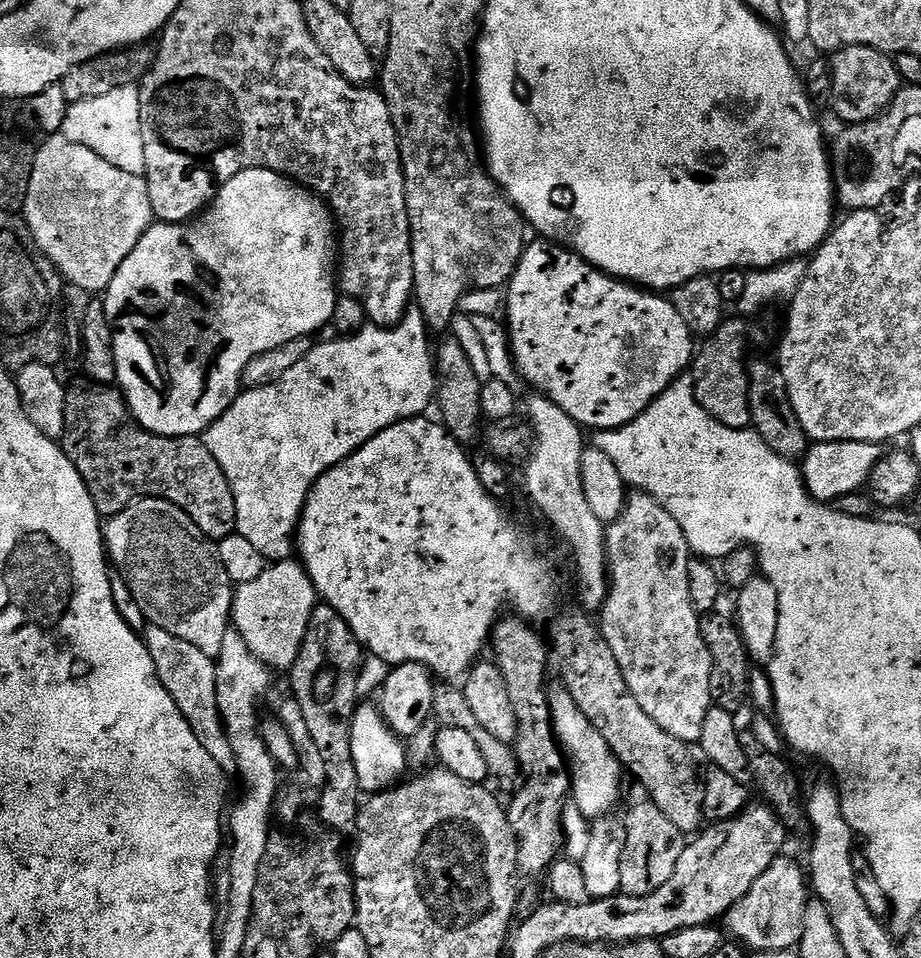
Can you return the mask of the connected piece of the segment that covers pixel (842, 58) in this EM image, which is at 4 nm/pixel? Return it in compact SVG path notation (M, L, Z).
M850 46L841 48L839 52L831 53L832 61L832 94L830 105L836 111L836 116L845 125L861 124L867 120L875 120L887 110L892 100L900 93L902 81L896 69L895 59L887 52L879 52L866 46Z

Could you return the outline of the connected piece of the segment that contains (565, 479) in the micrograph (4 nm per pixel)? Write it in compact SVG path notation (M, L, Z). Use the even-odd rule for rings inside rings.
M532 394L528 400L528 416L536 433L536 446L523 469L528 496L533 506L556 527L557 534L572 547L572 560L576 563L576 576L580 579L580 600L585 604L581 605L589 613L599 613L610 591L610 573L604 541L606 526L590 511L586 490L582 490L585 433L570 414L539 394Z

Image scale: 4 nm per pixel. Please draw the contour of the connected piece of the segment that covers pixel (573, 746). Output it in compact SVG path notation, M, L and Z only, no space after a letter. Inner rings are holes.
M559 690L551 695L551 712L552 712L552 728L555 730L556 740L564 749L569 763L569 772L572 778L572 791L570 793L573 805L589 820L603 818L609 815L611 810L620 800L622 794L622 774L624 775L624 767L616 755L609 748L602 734L598 733L589 719L578 709L577 704L570 698L566 690Z

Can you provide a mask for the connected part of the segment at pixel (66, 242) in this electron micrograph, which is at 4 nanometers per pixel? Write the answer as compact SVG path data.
M62 134L49 135L45 140L44 145L39 145L36 148L34 170L30 174L30 190L26 190L26 202L22 209L24 221L28 224L29 230L32 231L32 236L38 242L38 246L46 254L46 258L50 258L50 262L60 271L61 277L68 284L78 286L89 294L103 294L108 291L110 282L114 282L114 274L118 274L118 266L122 266L122 262L126 262L126 258L130 258L130 254L134 250L134 246L138 246L142 234L146 234L146 230L152 227L154 223L150 194L148 193L148 181L143 176L126 174L126 170L118 170L118 166L106 162L106 158L94 154L94 150L86 150L86 146L78 146L78 142L70 142Z

